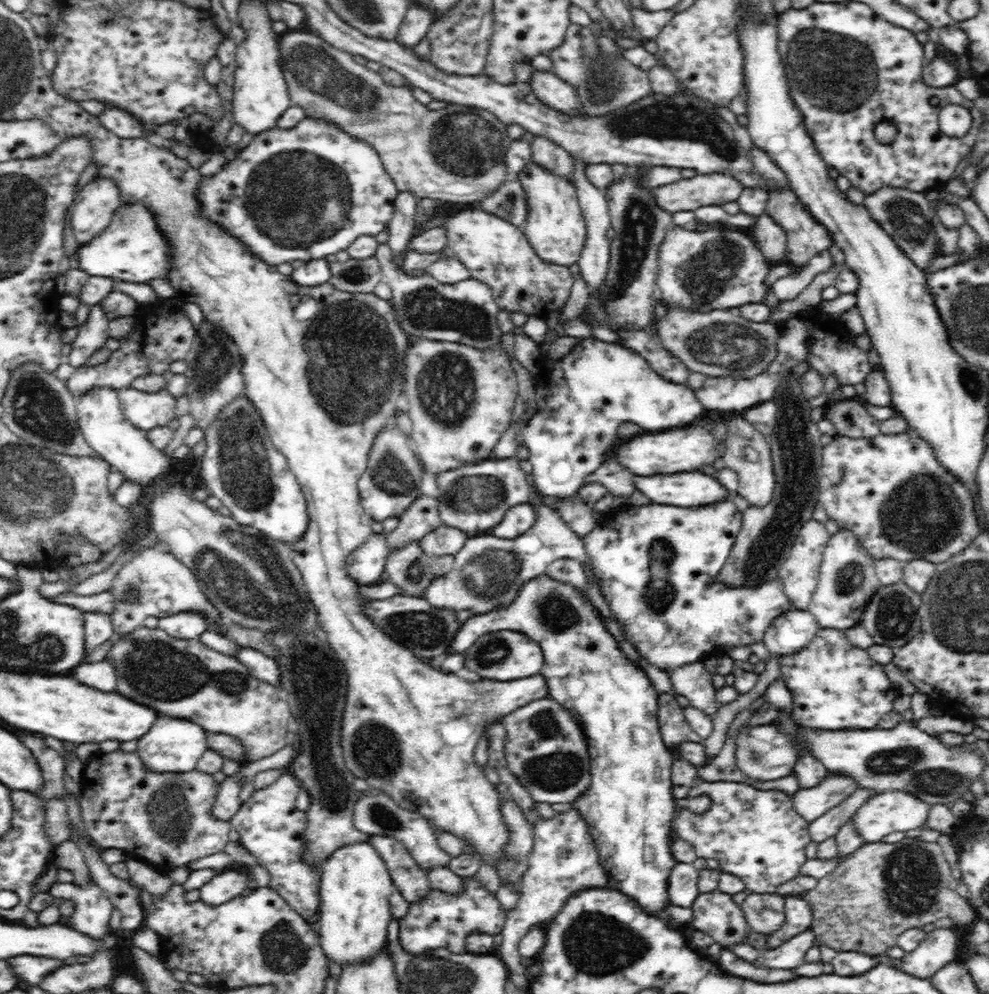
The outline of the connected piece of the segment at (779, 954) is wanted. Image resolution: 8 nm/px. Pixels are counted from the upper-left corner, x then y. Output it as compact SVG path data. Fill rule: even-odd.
M808 928L794 939L784 942L779 948L760 951L760 956L753 962L756 968L776 968L788 970L804 963L804 956L814 947L816 939L814 932Z

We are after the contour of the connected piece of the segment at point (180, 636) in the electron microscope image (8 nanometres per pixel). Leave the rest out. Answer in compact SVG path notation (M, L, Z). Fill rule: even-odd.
M176 612L159 618L158 628L178 640L198 639L200 634L209 630L205 614L199 612Z

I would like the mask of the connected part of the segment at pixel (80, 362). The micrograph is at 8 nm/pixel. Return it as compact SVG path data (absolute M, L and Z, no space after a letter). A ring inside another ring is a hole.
M101 303L92 304L88 320L79 325L79 331L72 342L72 349L65 359L74 368L86 366L88 359L98 350L102 350L109 338L109 320L106 318Z

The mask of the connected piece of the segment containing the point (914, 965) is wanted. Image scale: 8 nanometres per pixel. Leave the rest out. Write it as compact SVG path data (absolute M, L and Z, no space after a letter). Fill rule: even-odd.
M936 928L927 934L918 948L906 953L896 967L916 978L931 978L946 963L957 962L959 950L960 938L956 928Z

